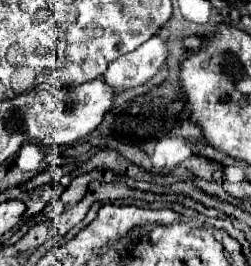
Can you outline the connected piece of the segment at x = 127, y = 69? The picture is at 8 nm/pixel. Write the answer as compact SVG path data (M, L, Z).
M154 36L140 48L120 56L116 62L110 62L108 70L104 72L104 82L112 90L128 90L142 86L162 68L166 56L166 42L162 40L162 36Z

